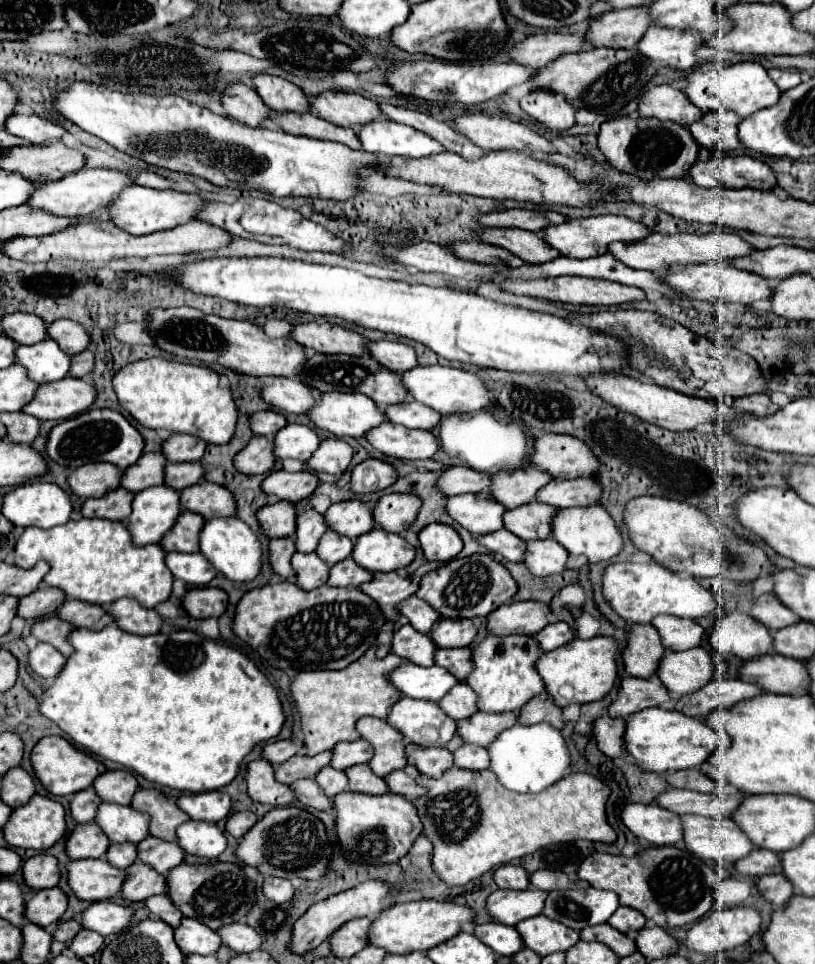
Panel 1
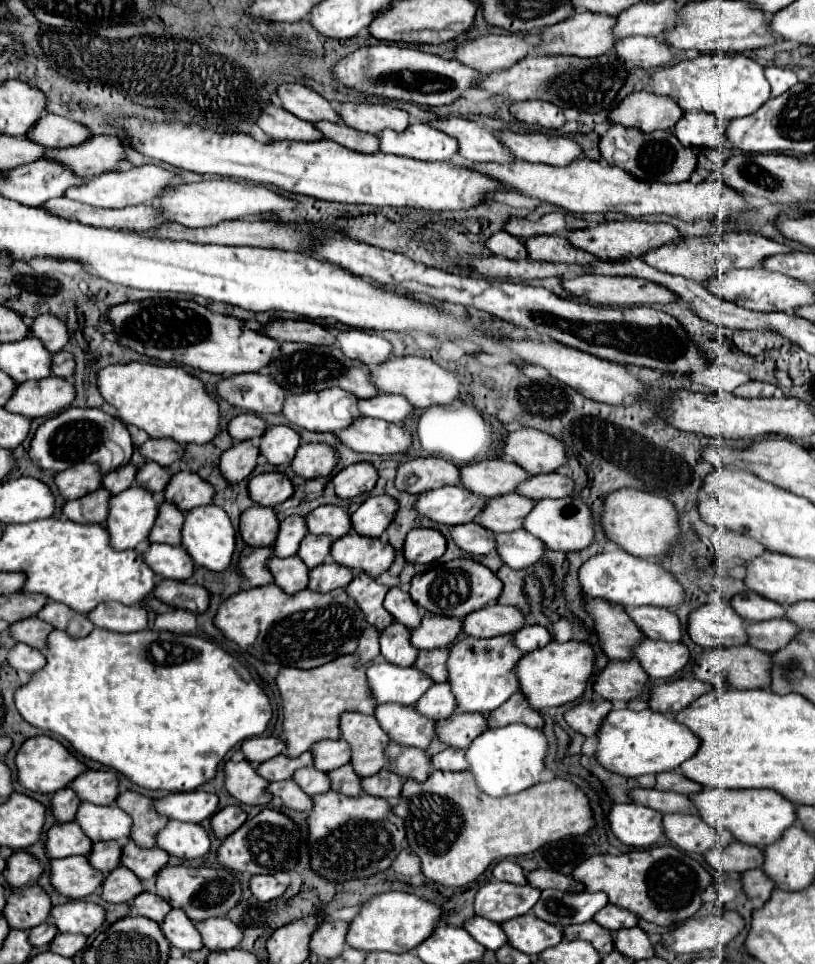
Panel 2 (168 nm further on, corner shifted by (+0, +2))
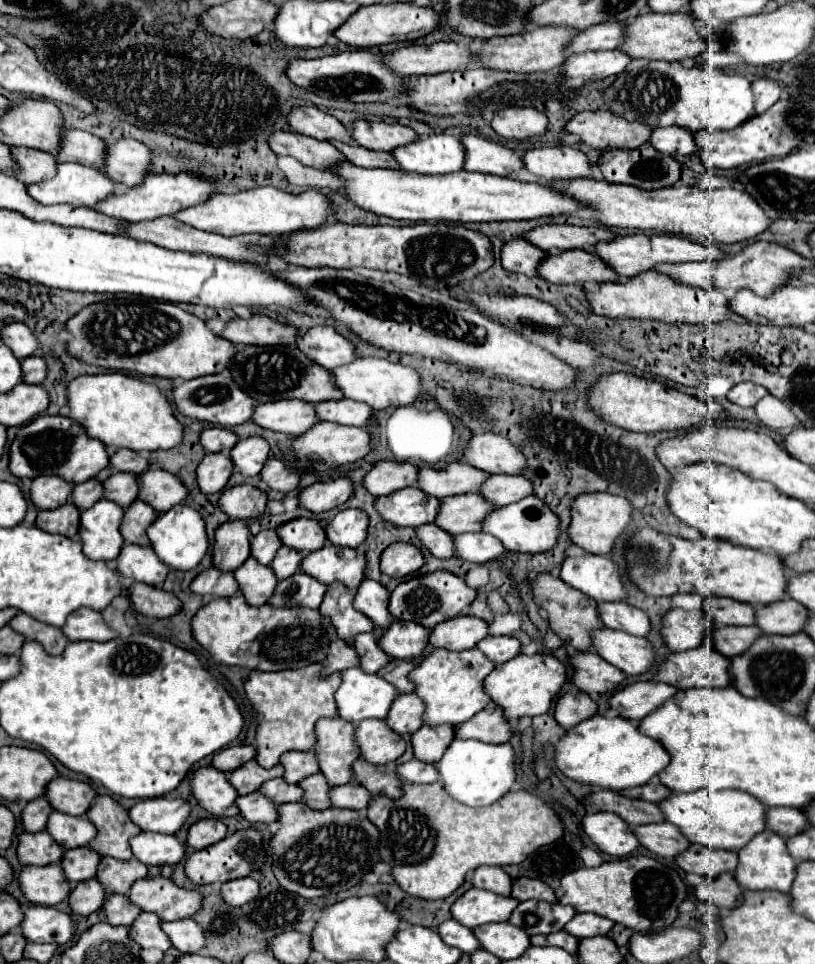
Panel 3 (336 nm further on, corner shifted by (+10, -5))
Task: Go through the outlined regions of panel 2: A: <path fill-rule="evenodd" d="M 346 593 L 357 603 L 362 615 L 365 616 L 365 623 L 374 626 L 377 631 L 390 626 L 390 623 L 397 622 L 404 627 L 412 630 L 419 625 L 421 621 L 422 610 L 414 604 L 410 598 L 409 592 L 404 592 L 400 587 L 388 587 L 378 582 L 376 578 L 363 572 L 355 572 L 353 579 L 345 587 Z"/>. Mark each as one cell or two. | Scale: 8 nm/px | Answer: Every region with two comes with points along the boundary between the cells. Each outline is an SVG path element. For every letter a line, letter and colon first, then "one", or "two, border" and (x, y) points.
A: two, border (388, 587), (383, 596), (382, 606), (393, 621)

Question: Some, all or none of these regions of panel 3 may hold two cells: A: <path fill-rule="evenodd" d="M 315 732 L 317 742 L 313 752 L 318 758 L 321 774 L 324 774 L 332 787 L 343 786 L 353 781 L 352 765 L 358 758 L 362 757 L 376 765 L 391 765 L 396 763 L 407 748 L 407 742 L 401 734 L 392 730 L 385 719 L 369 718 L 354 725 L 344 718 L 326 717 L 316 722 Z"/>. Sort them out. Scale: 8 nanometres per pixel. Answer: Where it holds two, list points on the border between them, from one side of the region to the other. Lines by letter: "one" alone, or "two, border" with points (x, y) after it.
A: two, border (357, 725), (354, 737), (361, 756)

